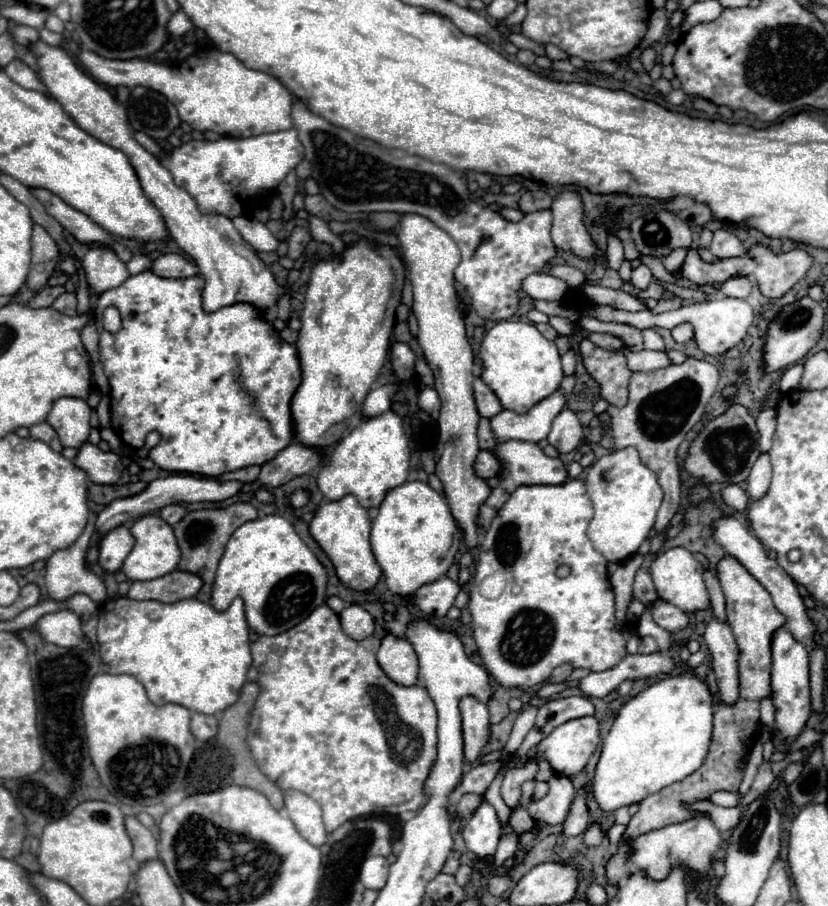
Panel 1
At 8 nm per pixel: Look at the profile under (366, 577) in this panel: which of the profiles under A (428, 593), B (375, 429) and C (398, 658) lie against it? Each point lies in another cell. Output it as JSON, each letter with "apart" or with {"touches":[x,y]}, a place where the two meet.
{"A":"apart","B":{"touches":[354,496]},"C":"apart"}

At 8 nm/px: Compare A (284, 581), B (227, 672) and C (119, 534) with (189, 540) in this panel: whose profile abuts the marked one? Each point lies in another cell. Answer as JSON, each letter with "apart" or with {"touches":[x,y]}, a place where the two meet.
{"A":{"touches":[223,554]},"B":{"touches":[201,601]},"C":"apart"}

